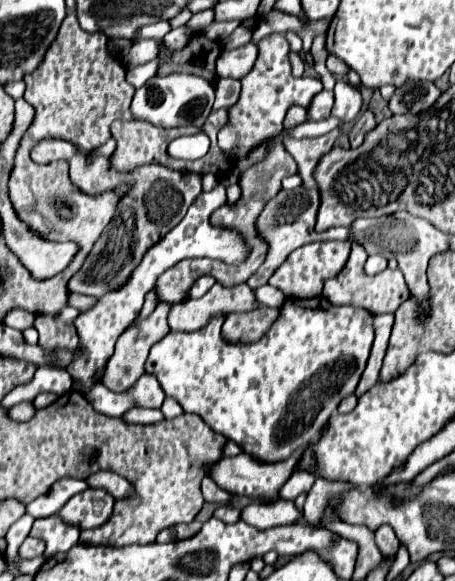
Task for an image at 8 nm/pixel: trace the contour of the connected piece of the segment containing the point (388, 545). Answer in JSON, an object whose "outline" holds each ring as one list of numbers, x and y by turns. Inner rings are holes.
{"outline":[[391,526,377,528,373,534,375,534,375,544,381,548,381,552,385,552,385,554,395,554,397,552,399,540,397,540,395,532,391,532]]}

